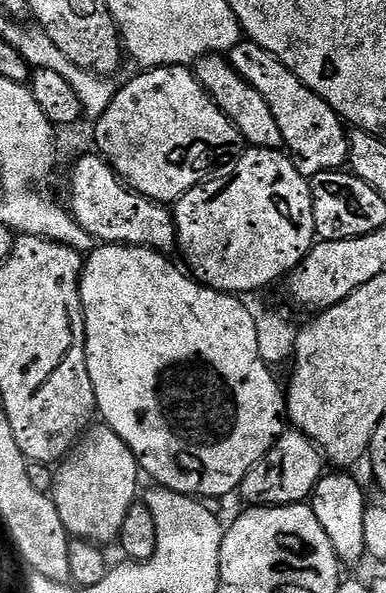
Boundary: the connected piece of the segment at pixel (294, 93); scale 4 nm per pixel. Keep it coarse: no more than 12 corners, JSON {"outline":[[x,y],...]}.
{"outline":[[241,39],[229,63],[266,99],[306,178],[341,170],[339,115],[270,51]]}

